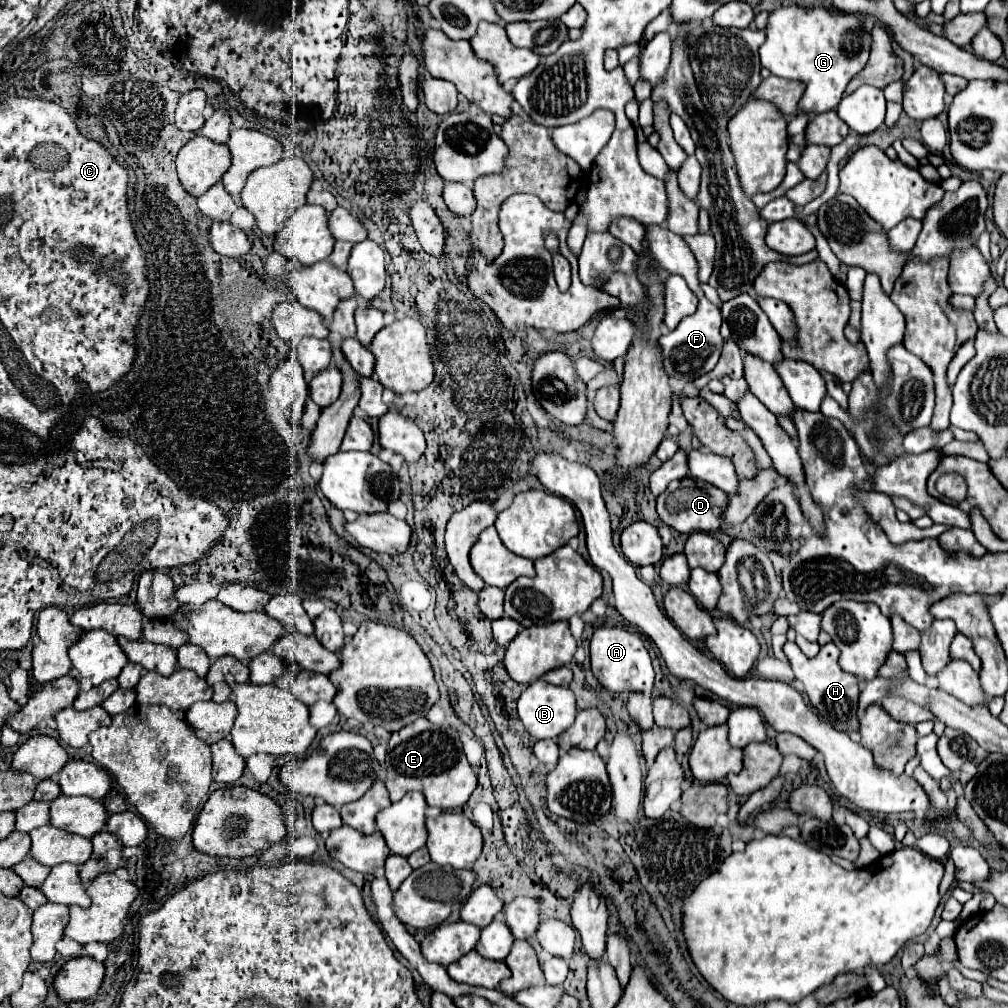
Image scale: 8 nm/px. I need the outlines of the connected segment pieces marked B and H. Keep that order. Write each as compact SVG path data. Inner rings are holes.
M537 679L519 697L517 711L519 711L519 719L523 721L525 729L535 739L555 739L561 731L565 731L565 729L569 729L573 725L573 719L577 715L575 695L573 695L573 691L569 687L557 687L557 685L549 685L543 679Z
M785 643L783 645L783 651L785 655L789 657L791 661L791 667L793 667L793 673L795 677L803 683L805 687L805 693L811 701L811 705L817 709L817 713L829 721L837 731L843 731L843 733L853 733L853 731L859 731L859 719L857 719L857 709L859 709L859 679L847 671L843 671L839 667L839 649L833 645L833 643L827 643L825 647L821 647L819 655L809 659L801 653L801 649L795 645L795 643Z

